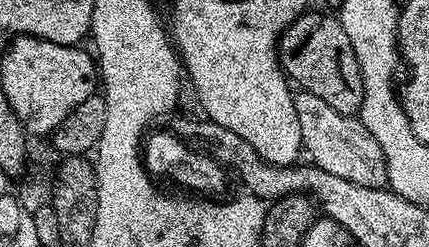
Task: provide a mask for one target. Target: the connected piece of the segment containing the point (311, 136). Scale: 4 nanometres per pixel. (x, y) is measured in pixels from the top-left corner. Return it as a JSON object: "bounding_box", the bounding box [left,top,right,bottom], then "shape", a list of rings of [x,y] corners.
{"bounding_box":[294,90,388,187],"shape":[[[300,90],[294,97],[294,112],[298,112],[298,124],[302,128],[302,150],[305,155],[309,154],[311,165],[322,168],[334,176],[342,176],[342,180],[350,180],[350,184],[362,184],[363,186],[383,187],[388,180],[386,162],[382,156],[382,150],[378,140],[366,132],[366,128],[360,122],[359,117],[334,112],[326,100],[321,100],[310,92]]]}

